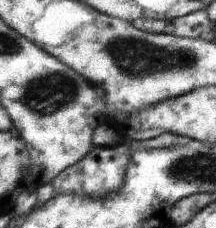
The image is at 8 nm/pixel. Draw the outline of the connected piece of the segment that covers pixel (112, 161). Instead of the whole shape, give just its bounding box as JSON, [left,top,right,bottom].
[34,132,192,208]

